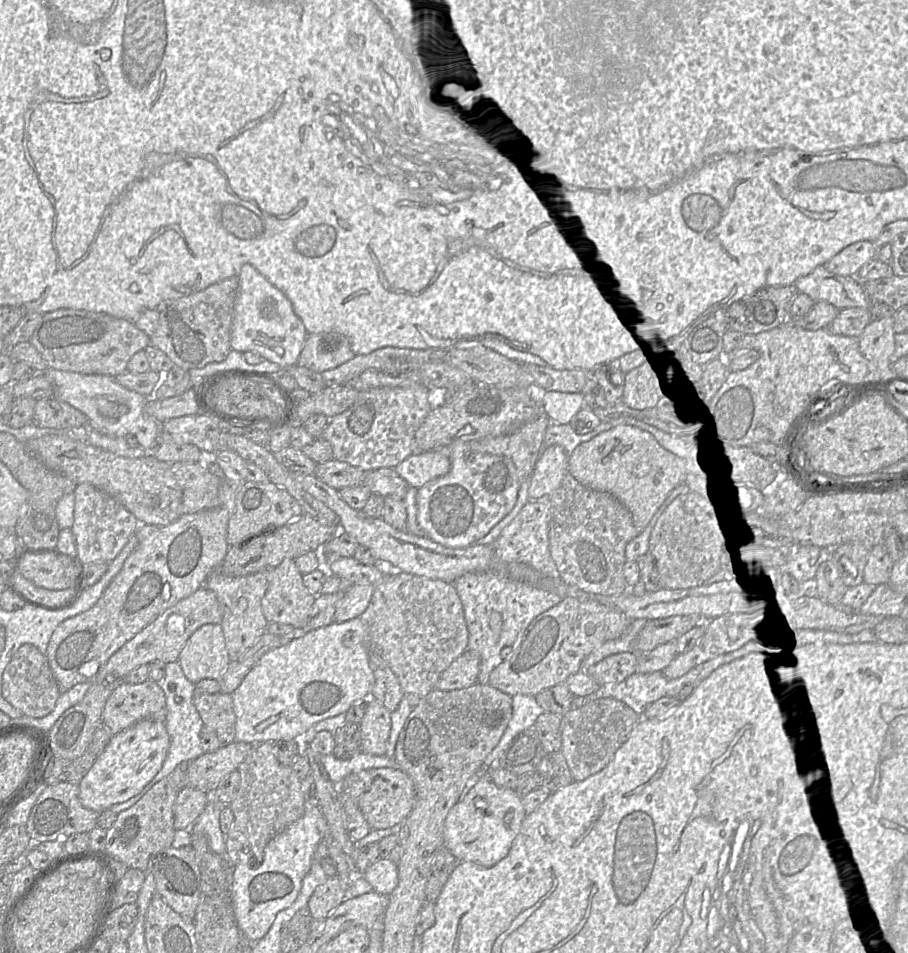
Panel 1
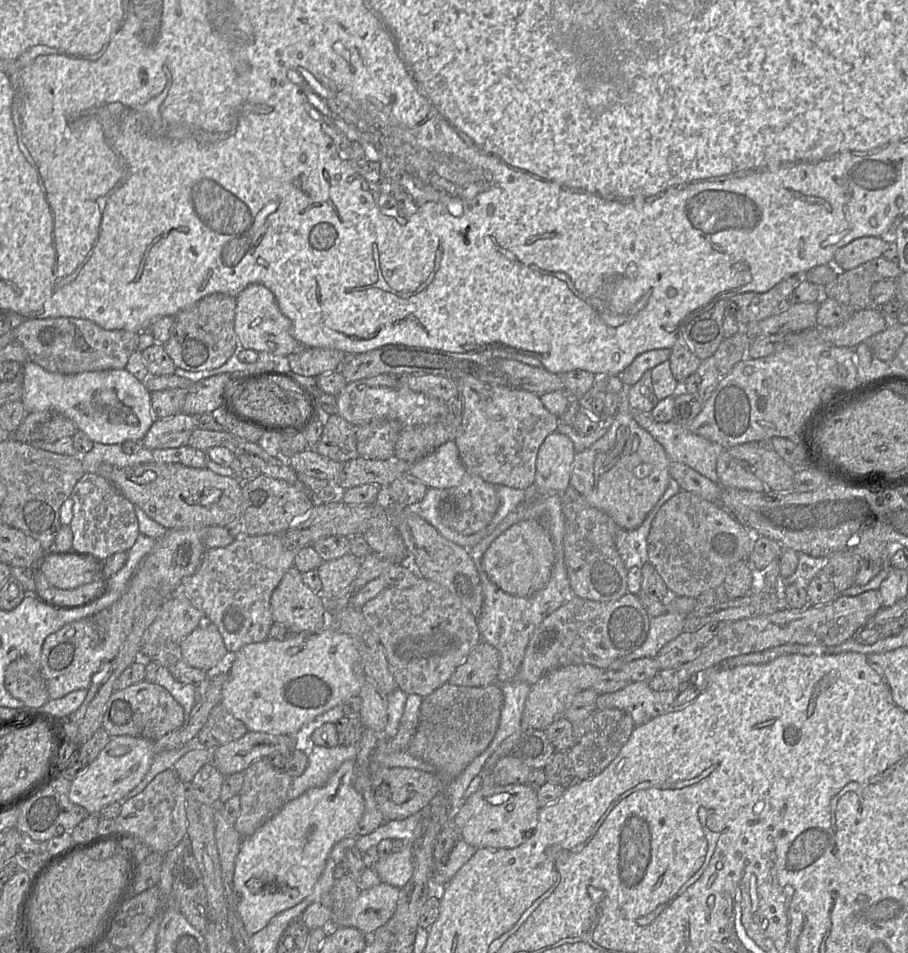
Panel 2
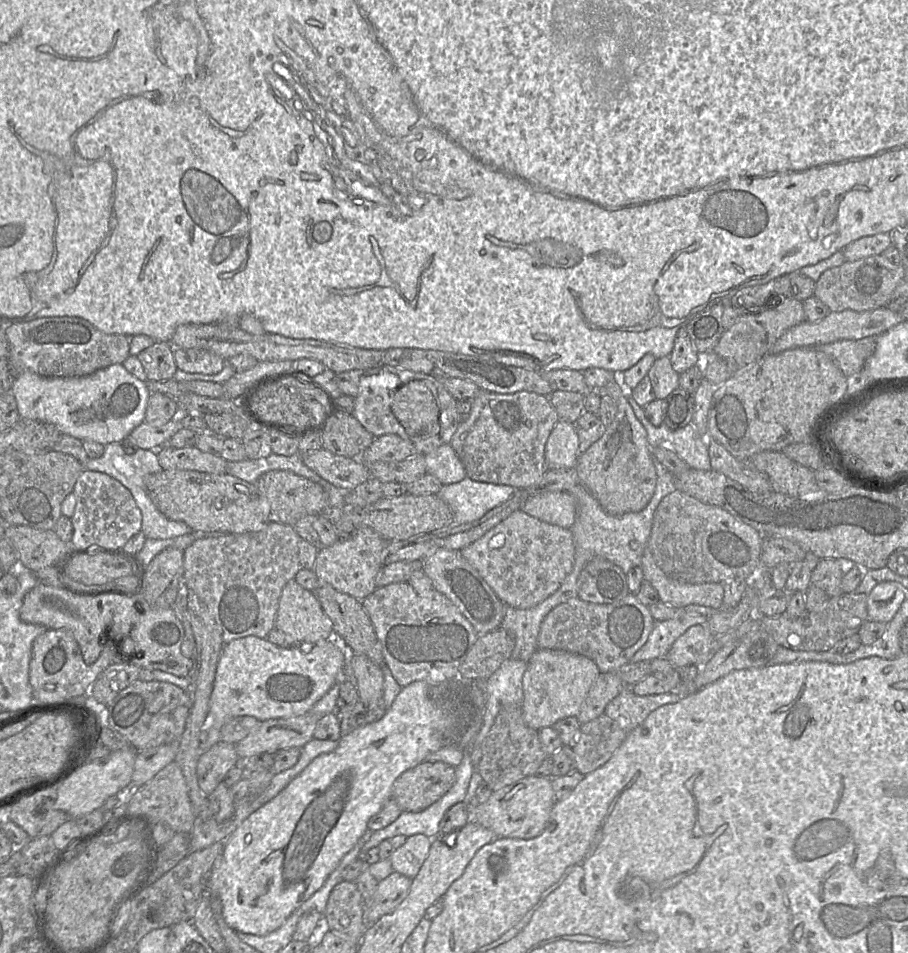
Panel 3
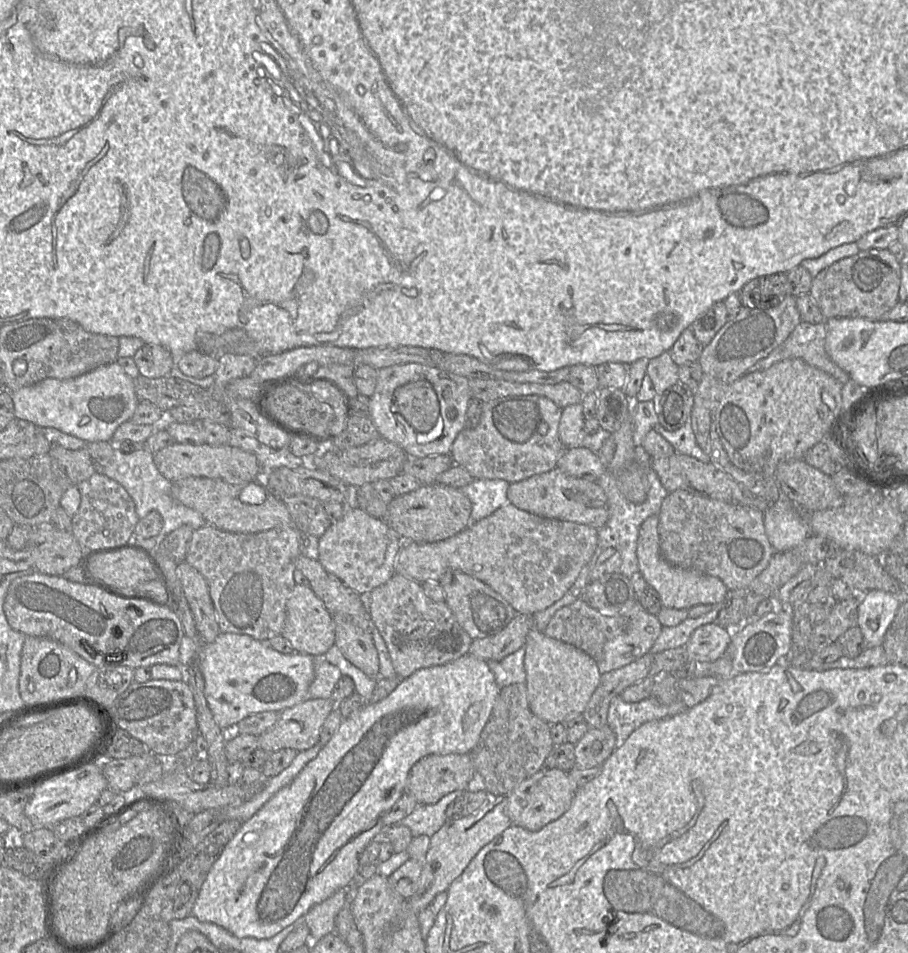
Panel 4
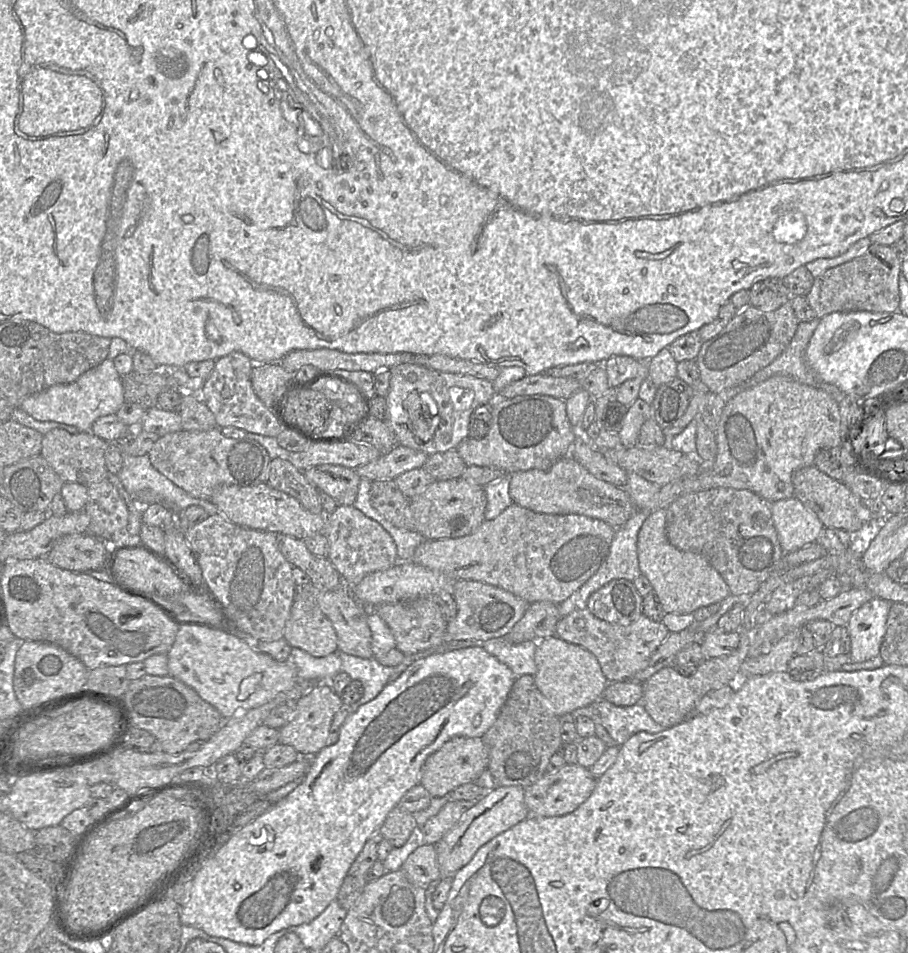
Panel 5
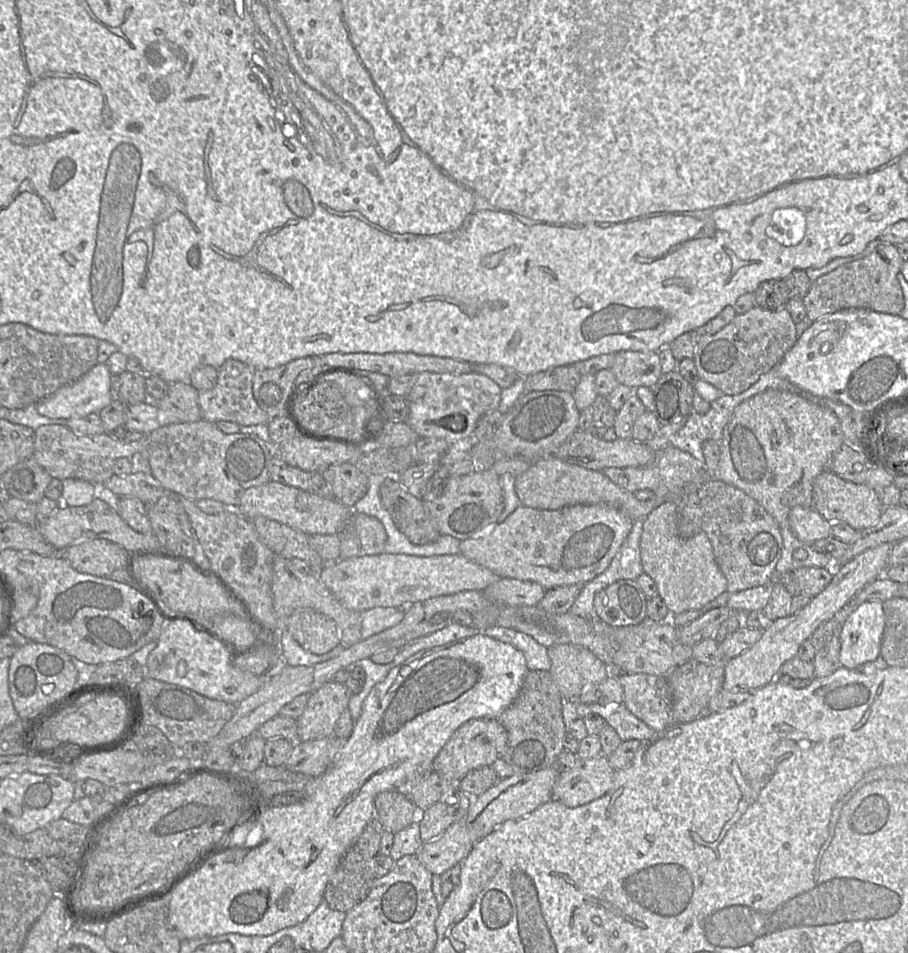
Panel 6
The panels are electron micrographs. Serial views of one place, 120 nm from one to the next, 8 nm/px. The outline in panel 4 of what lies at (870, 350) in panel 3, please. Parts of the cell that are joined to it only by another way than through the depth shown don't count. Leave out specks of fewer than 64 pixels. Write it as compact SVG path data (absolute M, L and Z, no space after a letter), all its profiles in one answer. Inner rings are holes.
M801 321L780 346L750 367L746 374L766 370L785 359L801 358L809 365L830 374L844 385L850 380L850 376L836 365L825 351L826 332L825 322L810 324Z

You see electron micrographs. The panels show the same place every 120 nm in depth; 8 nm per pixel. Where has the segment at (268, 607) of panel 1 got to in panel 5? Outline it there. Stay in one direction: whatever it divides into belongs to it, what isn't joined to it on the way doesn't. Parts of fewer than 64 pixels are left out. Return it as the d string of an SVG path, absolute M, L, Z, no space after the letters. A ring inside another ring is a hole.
M295 590L283 639L291 647L299 648L314 657L325 657L338 651L335 629L310 592Z

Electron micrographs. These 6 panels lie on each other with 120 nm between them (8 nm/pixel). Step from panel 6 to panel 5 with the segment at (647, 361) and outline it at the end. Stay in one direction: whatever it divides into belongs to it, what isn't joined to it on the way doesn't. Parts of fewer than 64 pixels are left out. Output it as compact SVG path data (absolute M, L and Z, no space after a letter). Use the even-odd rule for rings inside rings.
M611 356L603 364L610 387L618 387L628 379L648 378L647 361L631 356Z

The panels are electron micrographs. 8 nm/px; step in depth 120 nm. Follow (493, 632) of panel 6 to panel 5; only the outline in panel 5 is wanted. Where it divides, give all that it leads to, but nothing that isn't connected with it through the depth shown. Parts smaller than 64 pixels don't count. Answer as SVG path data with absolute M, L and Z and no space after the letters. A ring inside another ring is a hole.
M505 637L492 638L481 643L481 646L500 662L507 665L516 678L523 675L535 676L537 666L535 652L538 641L525 641L519 644L510 643Z

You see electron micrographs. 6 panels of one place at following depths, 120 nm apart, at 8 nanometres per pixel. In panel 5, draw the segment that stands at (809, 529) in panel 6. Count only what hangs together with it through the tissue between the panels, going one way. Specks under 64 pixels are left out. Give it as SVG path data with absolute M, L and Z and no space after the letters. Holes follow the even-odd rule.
M797 498L781 499L770 504L778 540L784 553L816 541L823 523Z

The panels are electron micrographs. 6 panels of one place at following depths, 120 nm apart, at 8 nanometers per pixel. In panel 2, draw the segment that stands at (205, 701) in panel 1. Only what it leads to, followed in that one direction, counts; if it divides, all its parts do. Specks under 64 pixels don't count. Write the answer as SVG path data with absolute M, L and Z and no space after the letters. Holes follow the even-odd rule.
M221 703L211 709L205 725L211 729L219 745L239 739L248 731L246 725L235 718Z

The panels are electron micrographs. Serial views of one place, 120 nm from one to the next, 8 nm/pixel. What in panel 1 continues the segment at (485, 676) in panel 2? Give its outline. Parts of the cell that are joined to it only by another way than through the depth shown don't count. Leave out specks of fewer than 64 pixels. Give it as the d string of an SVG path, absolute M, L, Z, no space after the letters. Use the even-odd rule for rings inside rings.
M466 650L456 658L440 675L435 689L455 690L468 688L478 681L480 657Z

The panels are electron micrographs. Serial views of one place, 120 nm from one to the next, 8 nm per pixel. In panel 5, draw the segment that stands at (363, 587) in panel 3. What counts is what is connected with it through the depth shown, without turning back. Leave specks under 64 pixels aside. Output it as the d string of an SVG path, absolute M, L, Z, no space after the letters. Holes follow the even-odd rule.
M338 505L334 512L326 515L323 533L329 541L327 558L346 586L354 586L366 575L387 570L399 561L391 535L378 522L352 505Z

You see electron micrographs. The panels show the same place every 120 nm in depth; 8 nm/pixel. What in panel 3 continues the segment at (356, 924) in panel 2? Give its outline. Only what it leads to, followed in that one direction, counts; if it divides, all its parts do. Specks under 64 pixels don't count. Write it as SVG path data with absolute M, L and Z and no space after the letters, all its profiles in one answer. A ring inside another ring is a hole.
M398 872L391 873L378 882L372 897L364 902L366 926L374 924L385 914L391 913L408 895L412 880Z

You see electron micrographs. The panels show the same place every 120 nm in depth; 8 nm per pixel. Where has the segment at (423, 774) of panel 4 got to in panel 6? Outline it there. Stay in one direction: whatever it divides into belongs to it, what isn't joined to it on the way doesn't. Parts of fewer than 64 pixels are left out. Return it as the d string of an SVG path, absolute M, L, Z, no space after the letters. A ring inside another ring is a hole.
M472 719L460 726L435 758L432 770L443 779L459 782L470 771L491 766L507 748L507 732L498 719Z

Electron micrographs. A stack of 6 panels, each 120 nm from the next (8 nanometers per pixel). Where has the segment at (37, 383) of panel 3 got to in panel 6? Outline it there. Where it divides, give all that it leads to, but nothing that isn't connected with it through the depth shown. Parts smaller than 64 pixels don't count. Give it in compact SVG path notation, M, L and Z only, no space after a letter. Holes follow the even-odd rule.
M97 363L77 381L38 401L36 410L51 419L75 419L99 413L112 402L111 376L106 363Z

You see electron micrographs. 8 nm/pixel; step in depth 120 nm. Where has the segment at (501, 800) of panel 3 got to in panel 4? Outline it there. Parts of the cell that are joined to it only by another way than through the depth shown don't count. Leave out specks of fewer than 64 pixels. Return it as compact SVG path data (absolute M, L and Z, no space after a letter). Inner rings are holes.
M558 768L541 769L517 785L507 798L508 816L512 825L535 832L560 818L571 806L577 787L569 774Z

